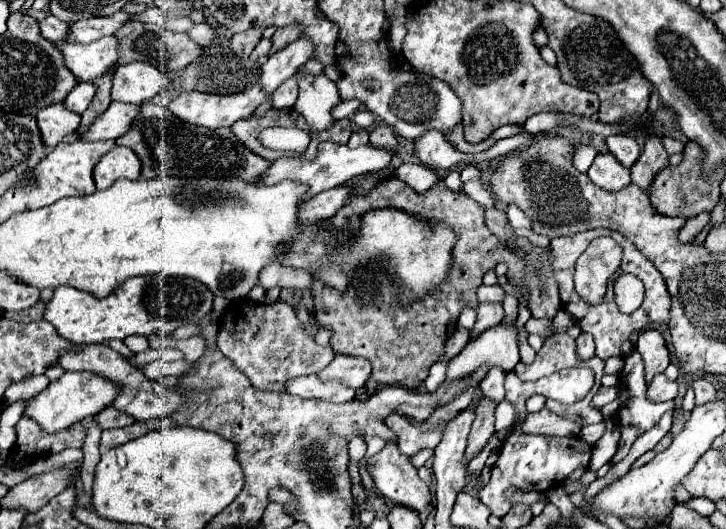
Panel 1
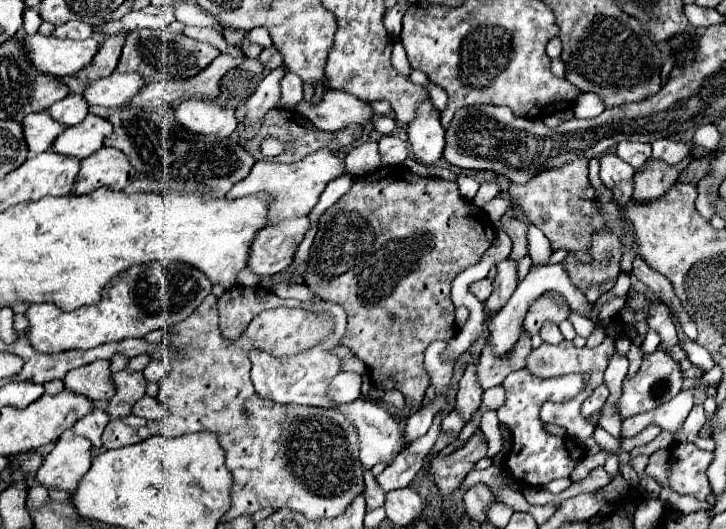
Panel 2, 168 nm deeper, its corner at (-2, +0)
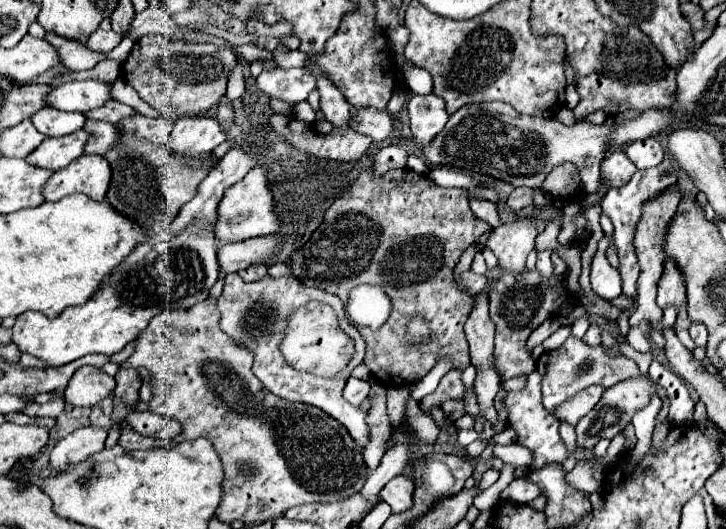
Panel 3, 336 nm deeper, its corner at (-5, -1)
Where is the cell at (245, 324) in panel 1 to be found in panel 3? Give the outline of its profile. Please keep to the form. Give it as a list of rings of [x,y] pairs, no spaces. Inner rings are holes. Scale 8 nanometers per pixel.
[[[229,273],[225,277],[225,287],[221,297],[217,299],[217,307],[221,311],[221,329],[237,339],[237,343],[249,347],[255,353],[255,365],[253,365],[253,373],[255,377],[263,383],[263,387],[287,401],[293,403],[307,403],[313,407],[319,407],[321,411],[329,413],[331,417],[335,417],[341,425],[347,427],[347,431],[351,433],[351,437],[365,447],[369,443],[369,427],[367,427],[367,411],[363,411],[361,407],[355,407],[351,403],[347,403],[341,395],[345,381],[351,377],[351,371],[363,361],[365,355],[365,341],[359,333],[359,329],[347,319],[347,311],[345,311],[345,303],[331,293],[325,293],[317,287],[305,287],[301,281],[297,281],[295,277],[263,277],[261,281],[253,281],[253,283],[245,283],[241,281],[241,277],[237,273]],[[309,301],[321,301],[321,303],[329,303],[331,307],[341,309],[339,313],[343,313],[343,329],[347,331],[347,335],[353,339],[355,343],[355,353],[351,357],[351,361],[347,363],[347,367],[343,371],[339,371],[335,377],[319,377],[315,373],[307,373],[307,371],[299,371],[295,367],[291,367],[283,355],[279,353],[279,343],[281,343],[281,335],[283,335],[283,321],[287,319],[289,311],[293,311],[295,307],[301,307],[301,303],[309,303]]]

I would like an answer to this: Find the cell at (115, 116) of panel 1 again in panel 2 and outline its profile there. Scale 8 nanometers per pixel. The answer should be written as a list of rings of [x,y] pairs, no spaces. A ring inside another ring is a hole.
[[[88,114],[88,118],[76,126],[66,128],[52,144],[52,150],[64,156],[86,158],[102,148],[104,138],[112,132],[112,124],[104,118]]]

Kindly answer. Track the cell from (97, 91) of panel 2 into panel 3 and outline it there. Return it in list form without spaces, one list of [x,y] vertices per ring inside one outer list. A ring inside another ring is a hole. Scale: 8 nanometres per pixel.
[[[85,79],[85,81],[67,81],[57,85],[47,99],[49,107],[61,109],[61,111],[81,111],[87,113],[91,109],[103,107],[111,99],[113,85]]]

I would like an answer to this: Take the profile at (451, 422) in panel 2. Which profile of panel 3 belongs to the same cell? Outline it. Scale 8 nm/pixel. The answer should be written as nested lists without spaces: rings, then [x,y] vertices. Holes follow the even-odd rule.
[[[463,399],[445,401],[445,405],[443,405],[443,411],[445,411],[445,415],[447,415],[449,419],[457,421],[459,417],[463,417],[463,415],[465,415],[465,403],[463,403]]]

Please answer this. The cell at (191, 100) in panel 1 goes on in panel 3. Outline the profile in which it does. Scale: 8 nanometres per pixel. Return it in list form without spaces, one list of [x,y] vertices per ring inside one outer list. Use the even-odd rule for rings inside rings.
[[[181,117],[173,125],[169,149],[187,157],[197,157],[201,153],[211,153],[225,139],[227,135],[215,117]]]

